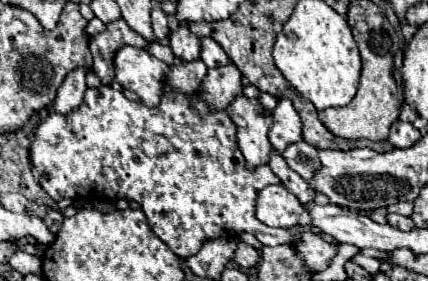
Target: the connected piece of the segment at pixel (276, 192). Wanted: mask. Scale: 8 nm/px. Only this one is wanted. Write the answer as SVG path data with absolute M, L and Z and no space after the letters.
M268 185L258 193L256 217L268 227L294 227L304 213L302 203L280 185Z

